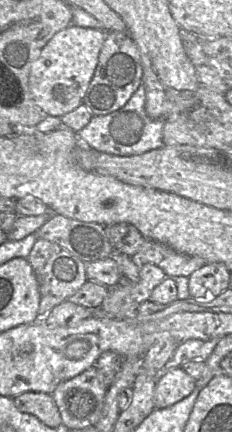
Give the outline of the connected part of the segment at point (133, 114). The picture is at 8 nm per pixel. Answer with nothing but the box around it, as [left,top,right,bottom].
[79,83,164,156]

